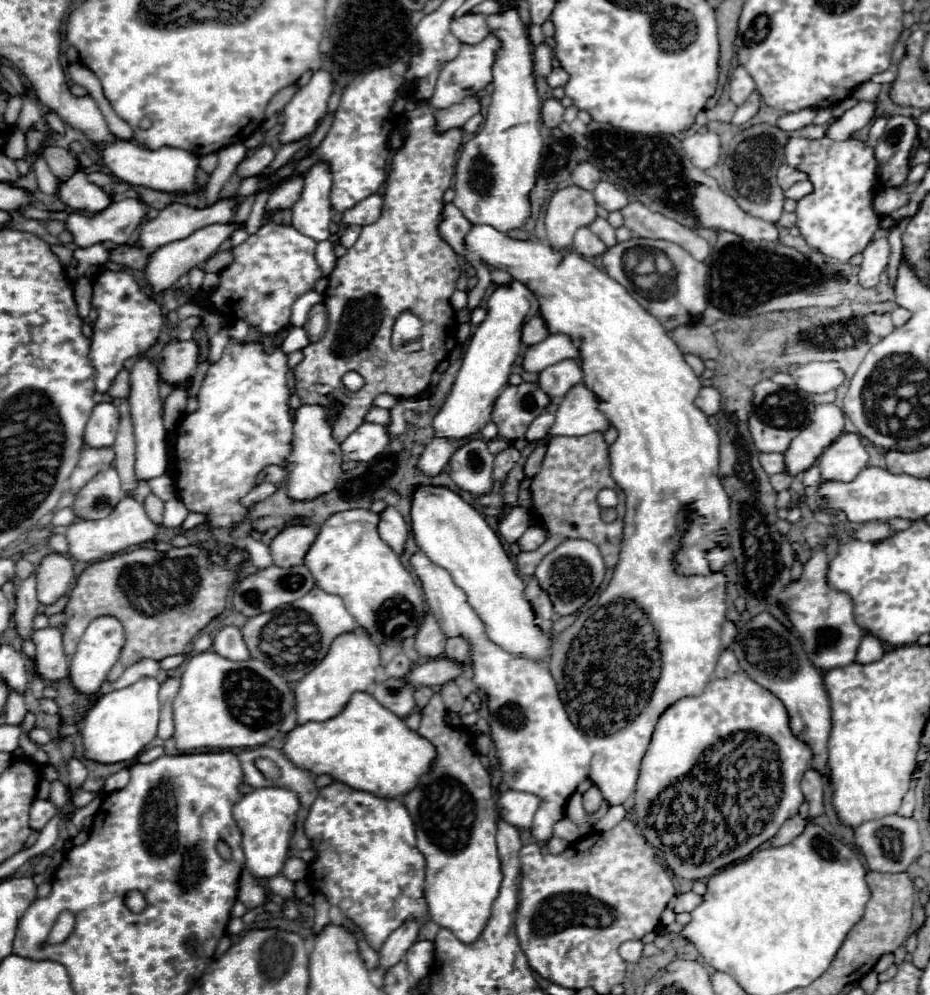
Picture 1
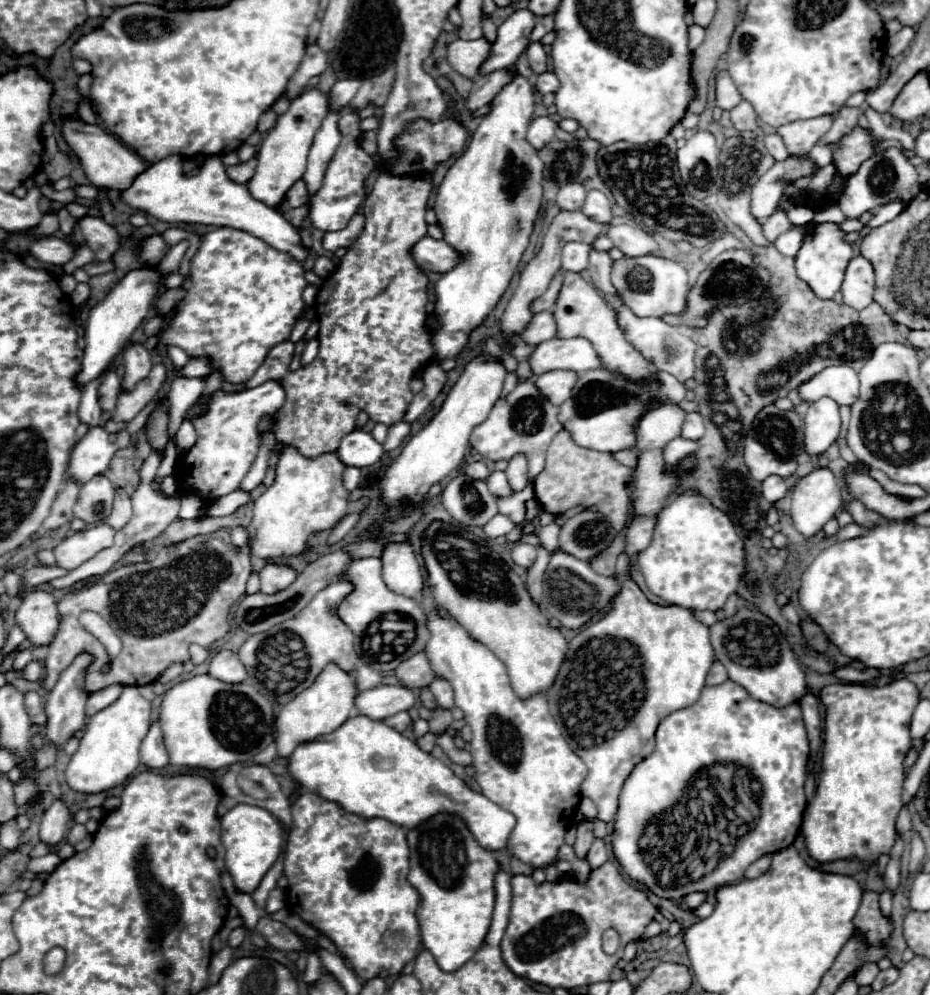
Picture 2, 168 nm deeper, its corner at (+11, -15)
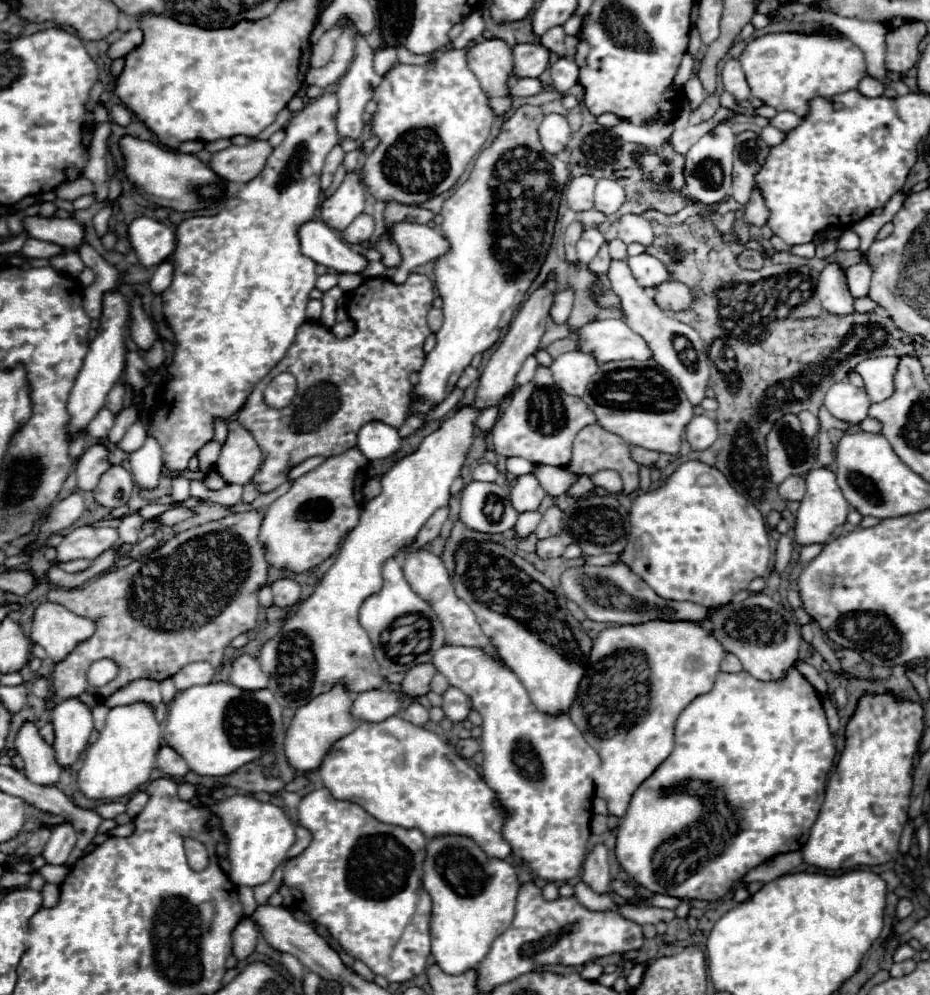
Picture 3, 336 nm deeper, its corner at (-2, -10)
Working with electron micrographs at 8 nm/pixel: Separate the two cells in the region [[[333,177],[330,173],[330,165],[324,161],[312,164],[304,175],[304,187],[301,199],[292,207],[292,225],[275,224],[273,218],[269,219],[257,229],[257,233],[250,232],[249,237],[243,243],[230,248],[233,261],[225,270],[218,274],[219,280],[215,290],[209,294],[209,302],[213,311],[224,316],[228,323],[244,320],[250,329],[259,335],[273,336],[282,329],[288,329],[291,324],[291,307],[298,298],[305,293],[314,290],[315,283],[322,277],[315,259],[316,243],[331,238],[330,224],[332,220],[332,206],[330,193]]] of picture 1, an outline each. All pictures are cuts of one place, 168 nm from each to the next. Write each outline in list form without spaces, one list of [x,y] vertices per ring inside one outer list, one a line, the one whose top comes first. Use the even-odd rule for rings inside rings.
[[[324,161],[312,164],[304,175],[301,199],[292,207],[292,225],[302,235],[319,241],[331,238],[332,206],[330,193],[333,177],[330,165]]]
[[[271,218],[257,229],[257,233],[251,231],[247,240],[230,250],[233,261],[225,270],[219,272],[217,286],[209,294],[209,307],[224,316],[230,324],[244,320],[250,329],[263,337],[273,336],[282,329],[288,329],[291,324],[291,307],[295,300],[314,290],[315,283],[323,278],[322,270],[315,259],[315,240],[302,235],[293,225],[275,224]]]

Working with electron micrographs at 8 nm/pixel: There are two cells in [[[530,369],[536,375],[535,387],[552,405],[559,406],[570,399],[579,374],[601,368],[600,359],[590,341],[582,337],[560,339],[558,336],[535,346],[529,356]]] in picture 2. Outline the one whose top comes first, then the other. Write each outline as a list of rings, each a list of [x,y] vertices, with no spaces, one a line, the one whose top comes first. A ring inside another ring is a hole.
[[[558,336],[535,346],[529,356],[530,369],[536,376],[548,373],[548,371],[575,371],[576,374],[601,368],[600,359],[594,351],[590,341],[582,337],[573,339],[560,339]]]
[[[548,371],[536,377],[535,387],[552,405],[559,406],[570,399],[578,376],[575,371]]]

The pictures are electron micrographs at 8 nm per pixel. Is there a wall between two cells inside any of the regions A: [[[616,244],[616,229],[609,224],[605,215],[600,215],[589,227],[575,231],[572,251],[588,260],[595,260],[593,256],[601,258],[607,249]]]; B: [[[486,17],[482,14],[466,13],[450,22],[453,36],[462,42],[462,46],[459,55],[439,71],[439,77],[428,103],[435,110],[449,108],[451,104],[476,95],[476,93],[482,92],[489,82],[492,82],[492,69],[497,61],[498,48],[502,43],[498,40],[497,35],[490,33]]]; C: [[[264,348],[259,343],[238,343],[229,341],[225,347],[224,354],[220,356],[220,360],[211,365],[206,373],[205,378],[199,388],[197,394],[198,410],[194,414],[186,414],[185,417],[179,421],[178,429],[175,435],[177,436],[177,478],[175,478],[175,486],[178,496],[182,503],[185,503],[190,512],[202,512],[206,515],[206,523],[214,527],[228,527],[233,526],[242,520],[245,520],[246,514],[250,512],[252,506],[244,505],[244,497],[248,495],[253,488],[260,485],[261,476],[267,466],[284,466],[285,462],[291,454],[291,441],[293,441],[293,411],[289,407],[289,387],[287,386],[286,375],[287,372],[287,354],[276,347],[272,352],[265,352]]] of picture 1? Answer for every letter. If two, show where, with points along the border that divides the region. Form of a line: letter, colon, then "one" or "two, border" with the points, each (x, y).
A: two, border (589, 227), (598, 238), (608, 248)
B: two, border (490, 33), (479, 43), (462, 44)
C: one

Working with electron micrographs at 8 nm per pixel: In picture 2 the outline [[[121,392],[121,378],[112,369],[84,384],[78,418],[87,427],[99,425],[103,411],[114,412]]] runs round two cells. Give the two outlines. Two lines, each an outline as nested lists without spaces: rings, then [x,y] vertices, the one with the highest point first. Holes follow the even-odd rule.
[[[113,368],[106,370],[103,374],[102,383],[98,388],[99,405],[104,412],[114,412],[120,392],[121,378]]]
[[[103,375],[84,384],[80,407],[78,409],[78,418],[87,427],[99,425],[103,409],[99,405],[98,388],[102,383]]]

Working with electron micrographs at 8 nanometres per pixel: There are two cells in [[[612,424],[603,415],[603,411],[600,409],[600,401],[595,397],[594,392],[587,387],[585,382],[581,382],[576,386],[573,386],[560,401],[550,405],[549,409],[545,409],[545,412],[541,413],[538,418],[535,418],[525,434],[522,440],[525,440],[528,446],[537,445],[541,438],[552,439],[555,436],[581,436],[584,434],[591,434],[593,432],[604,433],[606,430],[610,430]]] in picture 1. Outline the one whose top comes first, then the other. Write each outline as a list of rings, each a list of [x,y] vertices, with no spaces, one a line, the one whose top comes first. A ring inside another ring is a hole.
[[[585,382],[573,386],[557,405],[555,421],[548,430],[547,438],[604,433],[612,427],[600,409],[599,399]]]
[[[557,402],[550,405],[549,409],[545,409],[545,412],[541,413],[538,418],[535,418],[525,434],[522,440],[525,440],[528,446],[537,445],[541,438],[545,438],[548,434],[549,428],[555,421],[556,410],[558,408]]]

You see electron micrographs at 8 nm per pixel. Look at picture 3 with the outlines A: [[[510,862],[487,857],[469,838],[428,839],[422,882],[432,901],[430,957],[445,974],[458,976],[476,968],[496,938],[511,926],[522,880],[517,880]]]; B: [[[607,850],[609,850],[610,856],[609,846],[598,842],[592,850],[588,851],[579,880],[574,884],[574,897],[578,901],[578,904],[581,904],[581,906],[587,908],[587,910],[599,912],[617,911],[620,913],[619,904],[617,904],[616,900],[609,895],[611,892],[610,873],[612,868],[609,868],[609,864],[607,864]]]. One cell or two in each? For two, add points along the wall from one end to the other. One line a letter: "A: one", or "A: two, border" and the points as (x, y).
A: one
B: two, border (579, 880), (597, 893), (608, 894)

